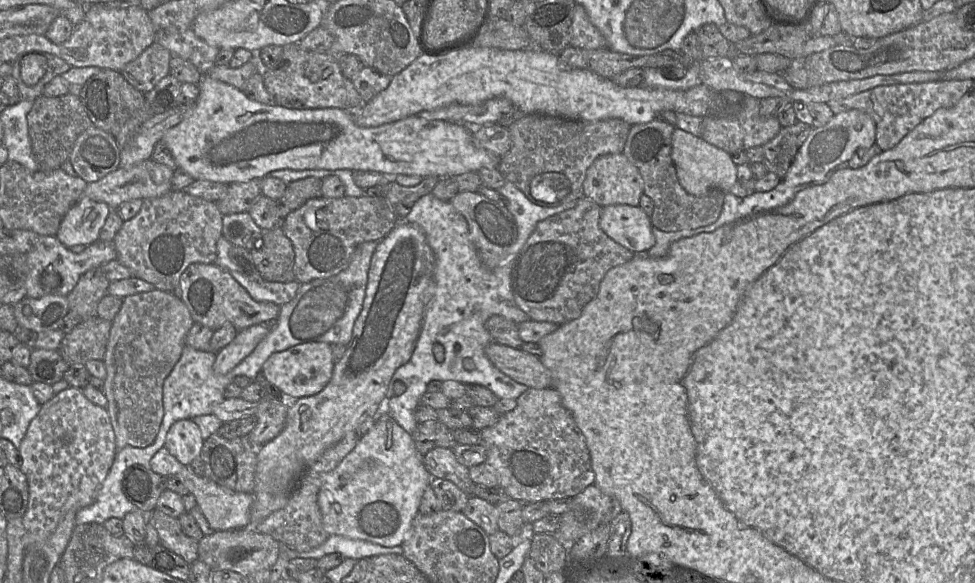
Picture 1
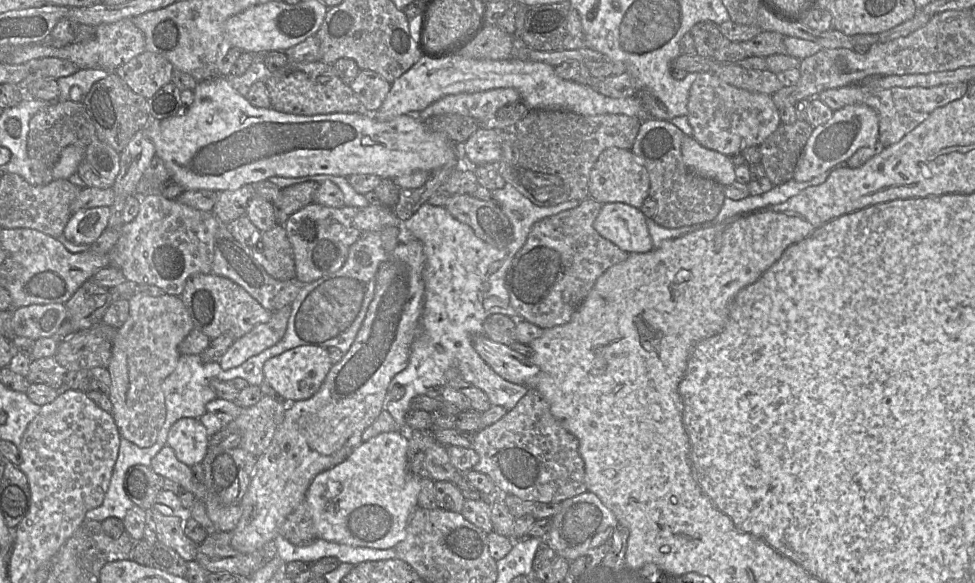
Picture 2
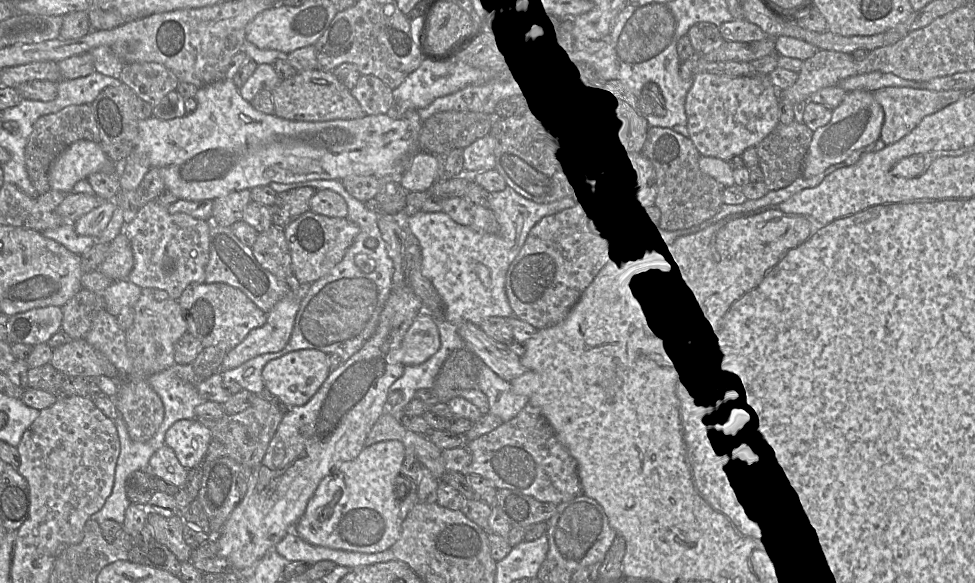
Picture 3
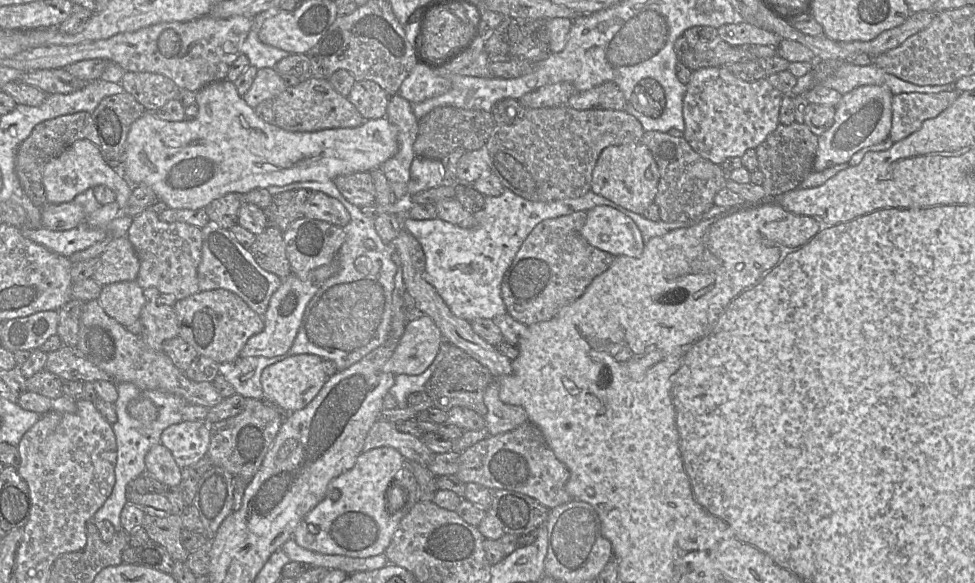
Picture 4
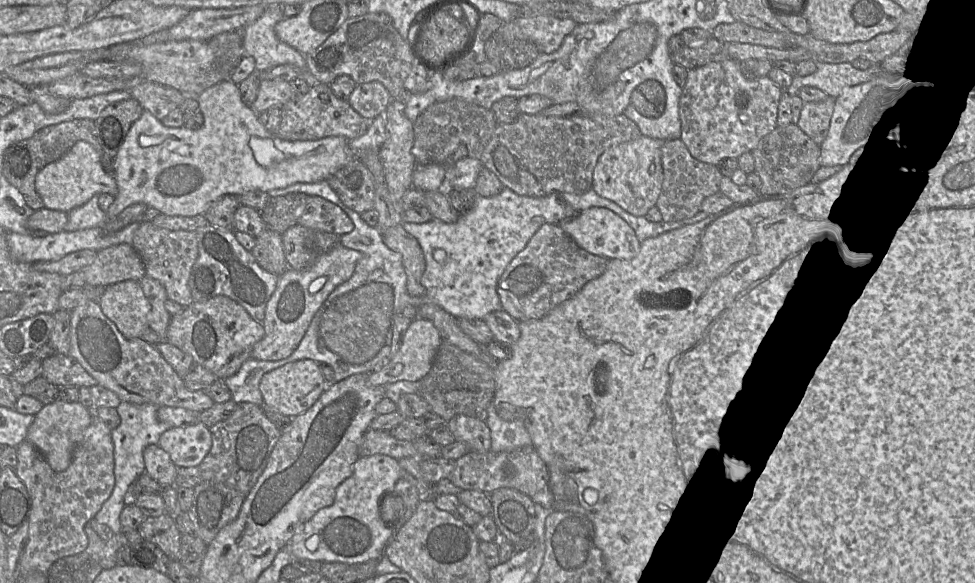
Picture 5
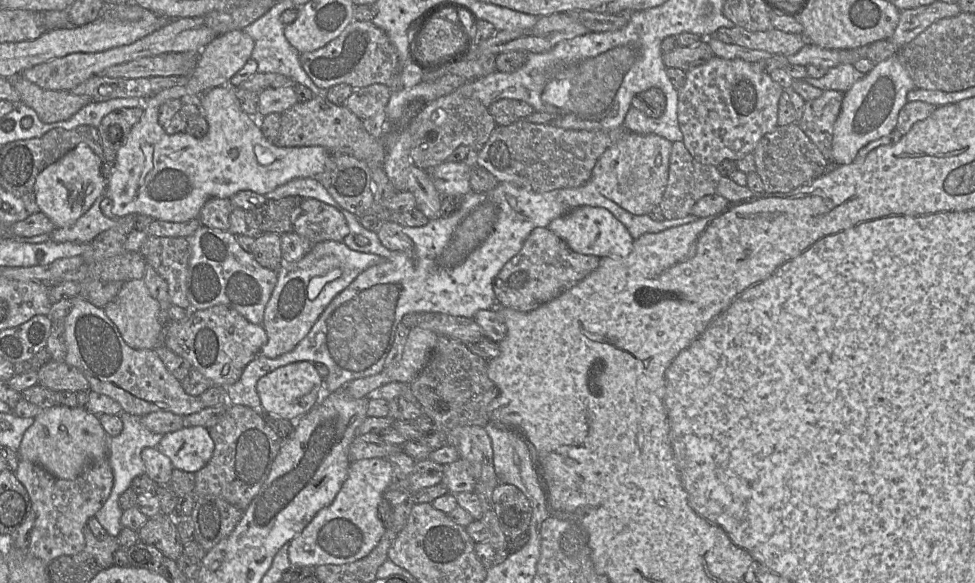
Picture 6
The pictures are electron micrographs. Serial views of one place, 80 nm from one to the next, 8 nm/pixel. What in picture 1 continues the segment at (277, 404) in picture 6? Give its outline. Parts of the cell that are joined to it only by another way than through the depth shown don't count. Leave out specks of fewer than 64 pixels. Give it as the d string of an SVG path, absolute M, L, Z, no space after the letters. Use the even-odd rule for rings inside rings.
M307 342L273 353L264 363L262 373L279 394L288 399L299 399L322 391L332 377L334 365L330 344Z

